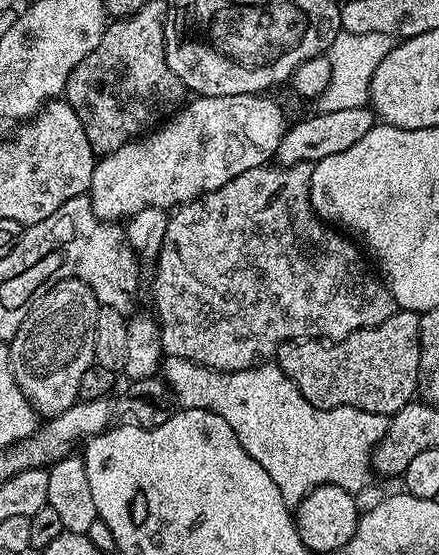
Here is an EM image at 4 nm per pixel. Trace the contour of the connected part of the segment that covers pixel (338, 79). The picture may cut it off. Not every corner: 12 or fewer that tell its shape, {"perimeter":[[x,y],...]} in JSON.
{"perimeter":[[338,34],[314,109],[367,106],[373,72],[396,39]]}

